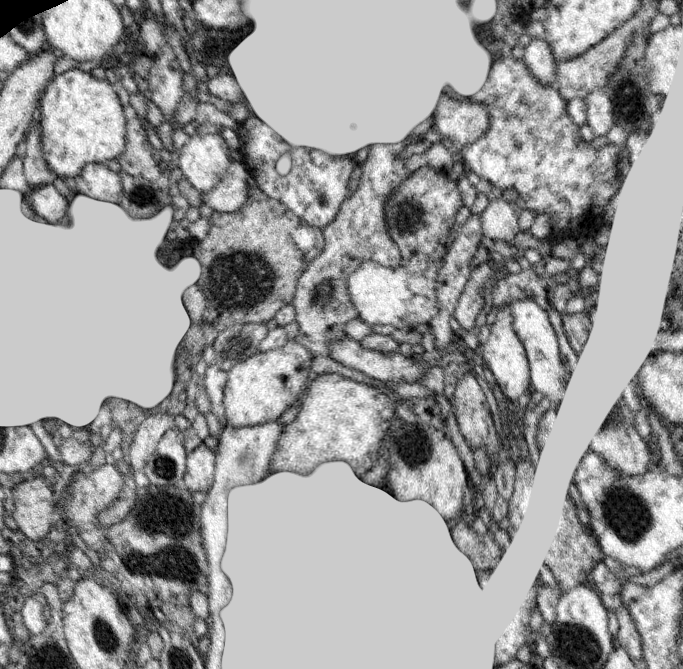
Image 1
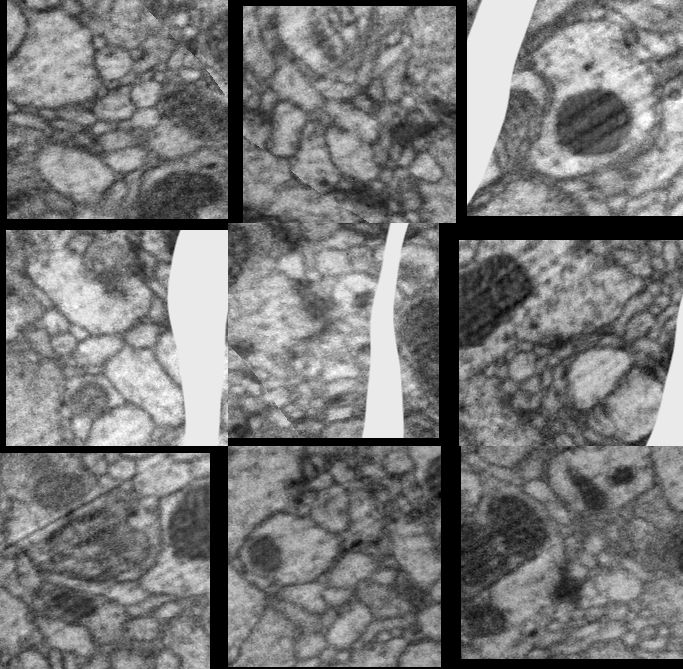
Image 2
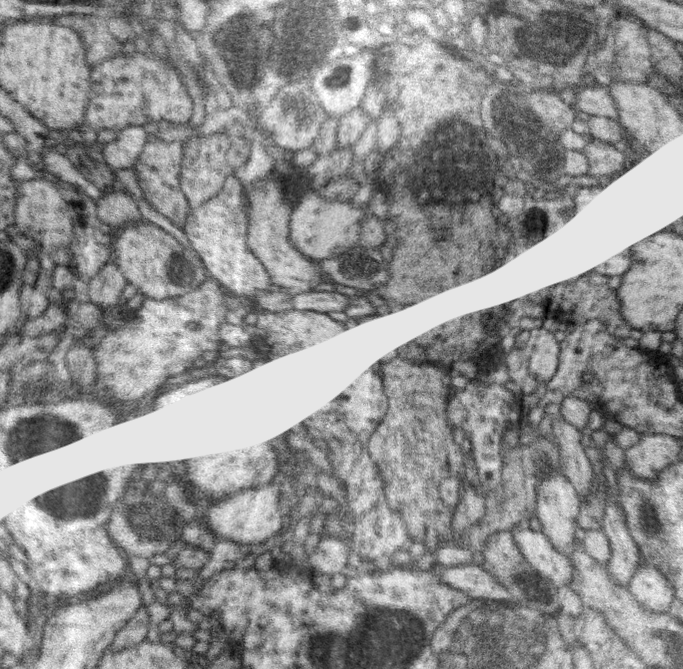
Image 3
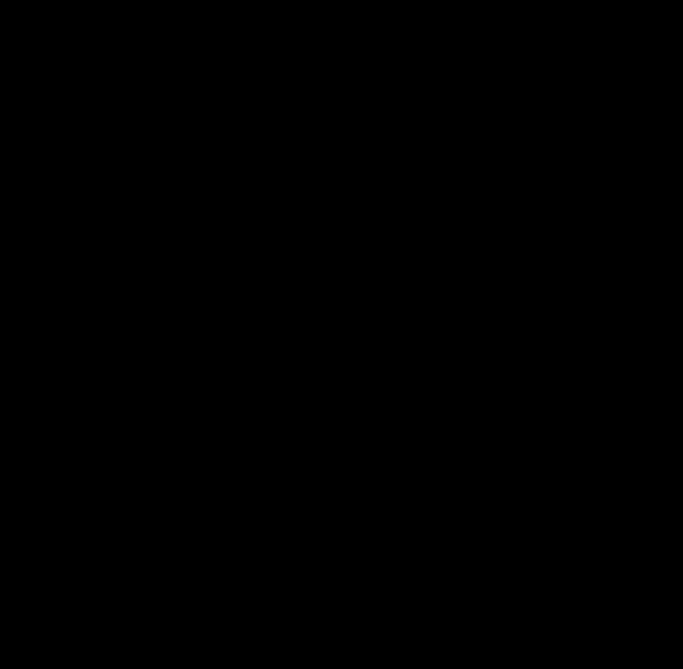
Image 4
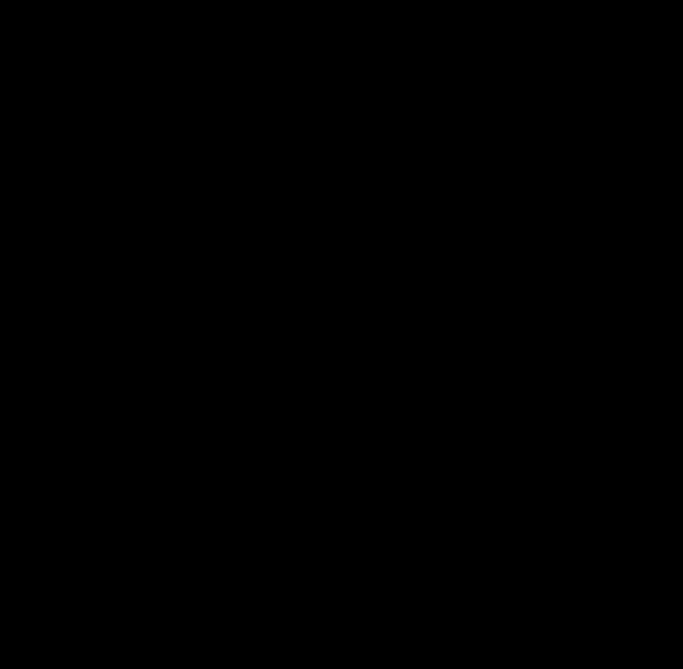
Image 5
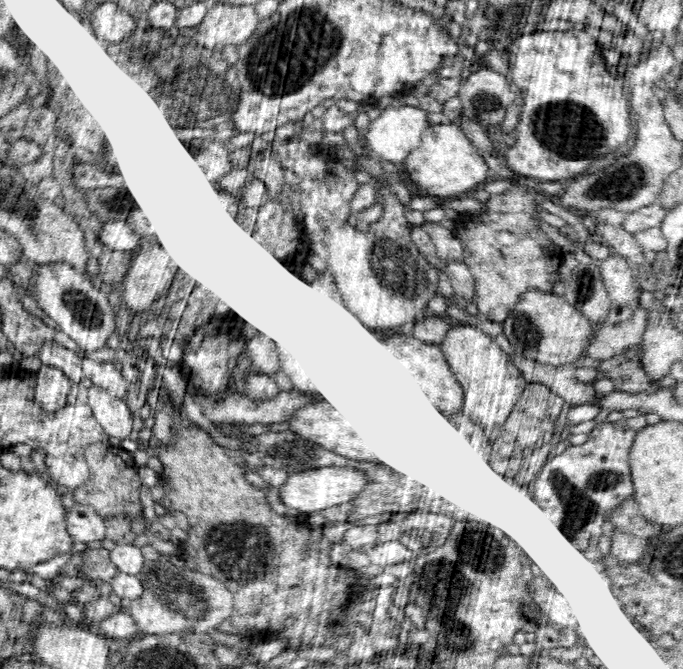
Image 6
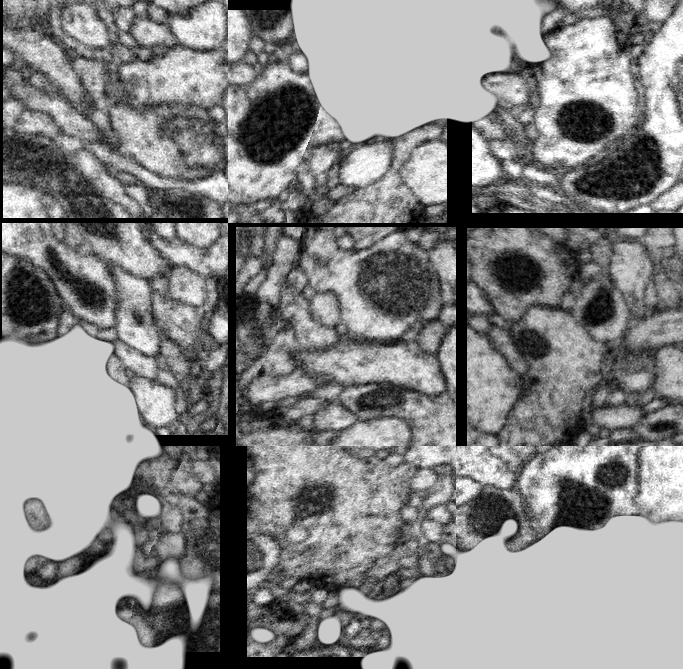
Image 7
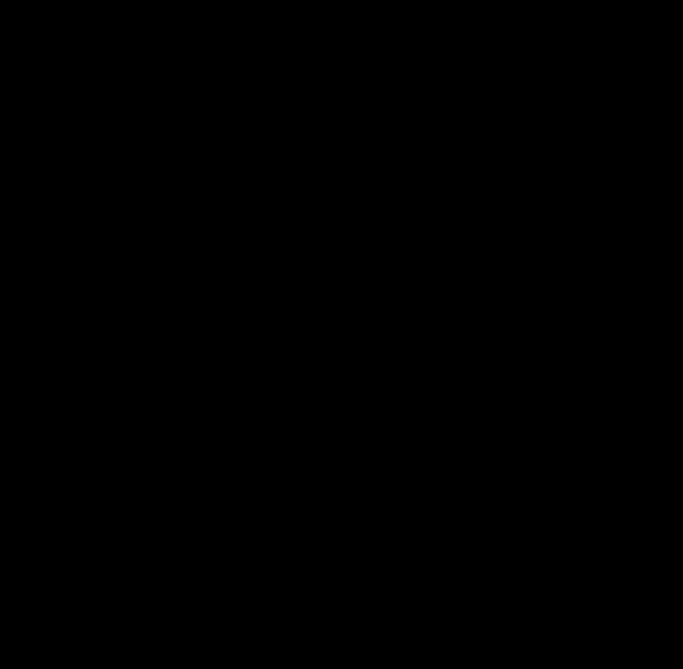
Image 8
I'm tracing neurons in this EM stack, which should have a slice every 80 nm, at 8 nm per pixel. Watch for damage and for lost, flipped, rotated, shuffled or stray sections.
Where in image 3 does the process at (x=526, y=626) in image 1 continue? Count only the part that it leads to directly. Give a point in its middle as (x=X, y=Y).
(x=41, y=212)

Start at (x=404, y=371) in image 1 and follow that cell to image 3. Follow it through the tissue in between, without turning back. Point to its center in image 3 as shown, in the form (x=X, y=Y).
(x=324, y=302)

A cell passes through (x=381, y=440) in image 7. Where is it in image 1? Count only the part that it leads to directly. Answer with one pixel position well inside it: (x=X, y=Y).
(x=261, y=386)

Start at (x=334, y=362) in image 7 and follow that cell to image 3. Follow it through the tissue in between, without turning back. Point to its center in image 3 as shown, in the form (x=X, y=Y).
(x=294, y=273)

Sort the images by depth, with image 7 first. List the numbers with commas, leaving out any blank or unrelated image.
7, 6, 2, 3, 1

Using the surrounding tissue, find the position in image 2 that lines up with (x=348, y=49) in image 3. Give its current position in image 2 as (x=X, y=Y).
(x=361, y=321)

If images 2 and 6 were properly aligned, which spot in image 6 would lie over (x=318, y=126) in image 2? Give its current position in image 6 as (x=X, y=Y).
(x=80, y=383)

